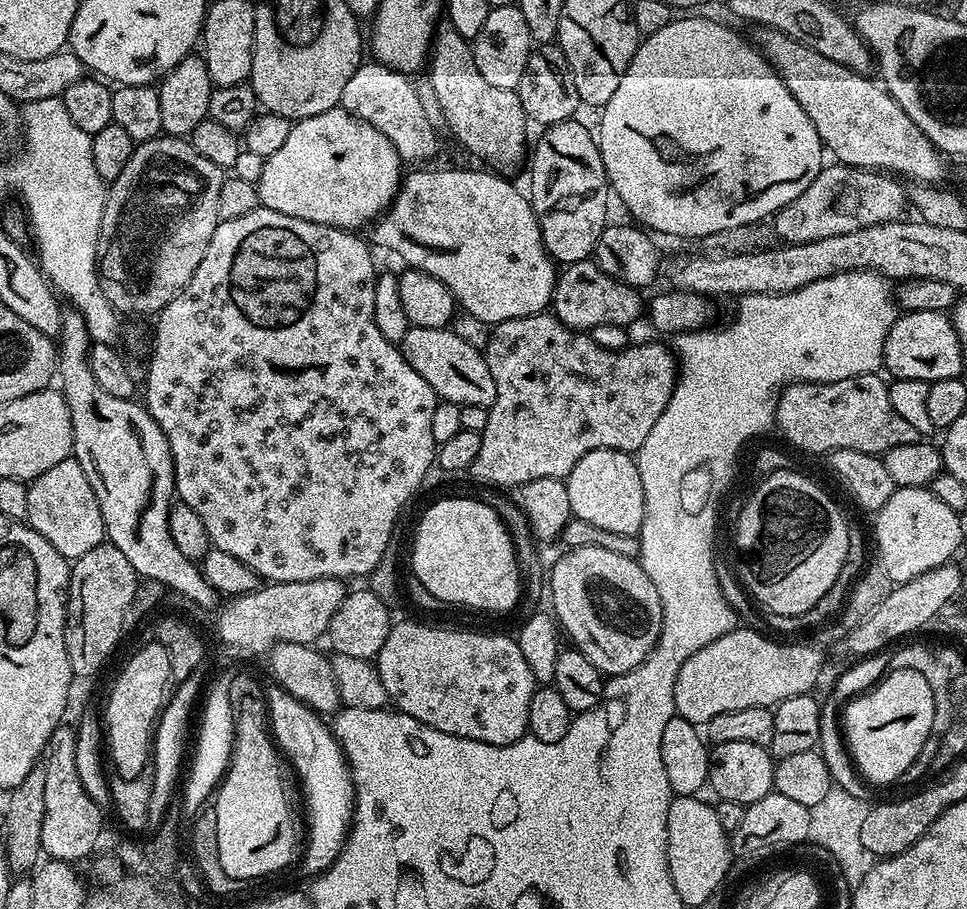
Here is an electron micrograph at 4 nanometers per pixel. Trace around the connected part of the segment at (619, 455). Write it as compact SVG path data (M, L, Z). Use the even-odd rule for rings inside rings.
M609 448L586 454L566 478L573 517L584 519L593 526L616 534L635 536L644 521L644 495L642 478L636 469L635 459L629 453Z

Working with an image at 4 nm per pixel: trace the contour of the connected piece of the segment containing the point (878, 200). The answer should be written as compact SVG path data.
M839 162L821 168L818 178L798 194L794 202L782 206L771 217L772 232L781 245L809 244L838 234L850 234L866 226L888 224L899 220L909 207L908 192L895 175L867 168L852 168Z

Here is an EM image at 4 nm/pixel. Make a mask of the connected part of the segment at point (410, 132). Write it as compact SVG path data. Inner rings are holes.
M362 62L358 70L354 70L353 76L342 90L339 107L362 118L362 122L370 122L370 126L382 130L382 134L386 134L386 138L394 142L401 161L430 159L436 152L436 132L428 121L428 112L424 109L415 86L408 81L411 79L386 64L371 63Z

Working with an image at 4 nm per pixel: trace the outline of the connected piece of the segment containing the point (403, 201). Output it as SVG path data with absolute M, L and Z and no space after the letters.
M436 168L433 172L412 172L403 177L400 182L400 189L396 192L396 197L392 200L392 205L380 215L380 219L371 225L372 232L371 243L377 249L385 248L388 252L393 252L396 256L401 256L405 260L409 269L425 272L438 282L442 282L450 290L450 294L455 298L457 305L463 311L474 314L488 325L500 324L503 320L510 318L522 318L523 316L534 316L543 313L551 305L552 291L556 289L556 277L558 275L557 265L554 263L546 246L542 242L540 233L540 223L532 209L531 199L524 196L508 180L503 180L503 175L497 174L492 170L483 170L484 172L475 172L472 168Z

